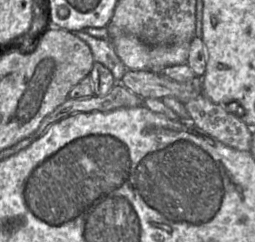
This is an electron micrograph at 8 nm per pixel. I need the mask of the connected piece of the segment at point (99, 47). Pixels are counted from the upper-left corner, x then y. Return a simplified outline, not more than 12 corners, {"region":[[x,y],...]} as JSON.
{"region":[[84,31],[72,33],[89,46],[94,62],[111,71],[116,83],[128,69],[112,40]]}

